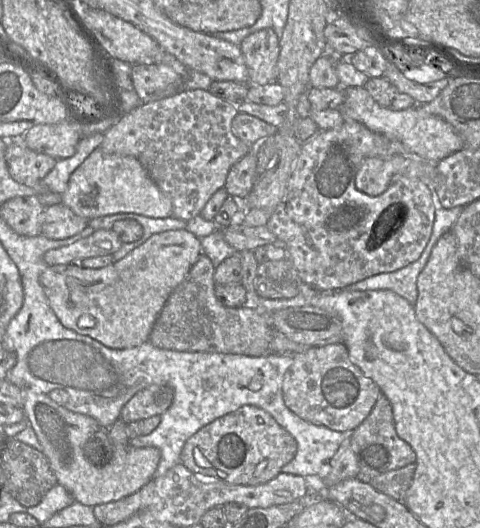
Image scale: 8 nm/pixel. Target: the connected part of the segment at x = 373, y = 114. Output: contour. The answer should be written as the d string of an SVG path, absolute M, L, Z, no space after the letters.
M364 86L344 88L344 103L336 109L341 110L345 118L358 121L371 131L380 133L391 141L399 141L411 154L416 154L429 161L438 163L464 147L459 134L442 118L424 112L420 105L400 111L381 107Z

